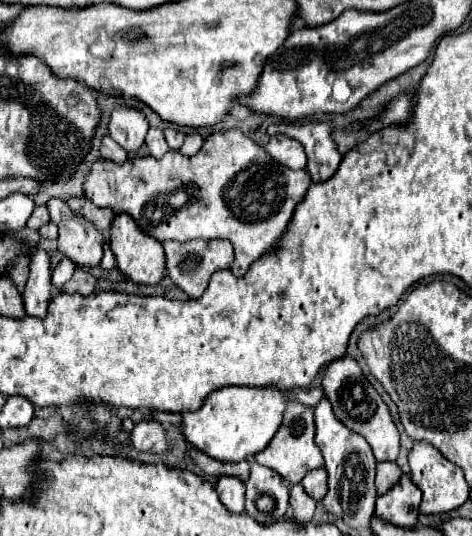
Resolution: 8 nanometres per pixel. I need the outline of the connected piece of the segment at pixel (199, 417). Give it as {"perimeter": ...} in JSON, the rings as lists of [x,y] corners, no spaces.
{"perimeter":[[[277,387],[219,389],[207,397],[201,409],[181,413],[181,433],[189,445],[213,459],[229,463],[245,461],[265,449],[271,437],[277,433],[287,407],[287,397],[289,395]]]}

